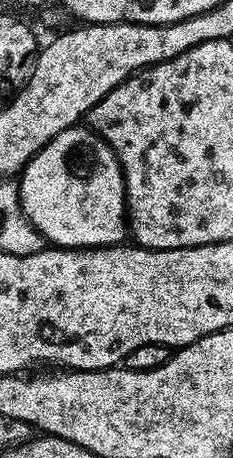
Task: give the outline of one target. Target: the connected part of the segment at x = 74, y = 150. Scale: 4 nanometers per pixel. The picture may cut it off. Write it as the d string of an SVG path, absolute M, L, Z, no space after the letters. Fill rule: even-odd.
M78 125L59 133L19 172L21 208L31 225L44 237L46 244L54 247L88 249L91 247L116 247L127 239L127 208L125 205L125 178L119 161L92 127Z

